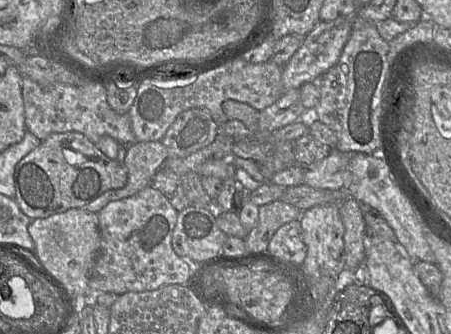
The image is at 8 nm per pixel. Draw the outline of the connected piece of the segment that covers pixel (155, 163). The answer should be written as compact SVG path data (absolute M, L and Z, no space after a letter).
M161 141L136 142L129 145L123 163L128 174L126 185L104 192L83 208L98 213L111 201L135 195L150 185L153 176L164 166L168 156L168 150Z

